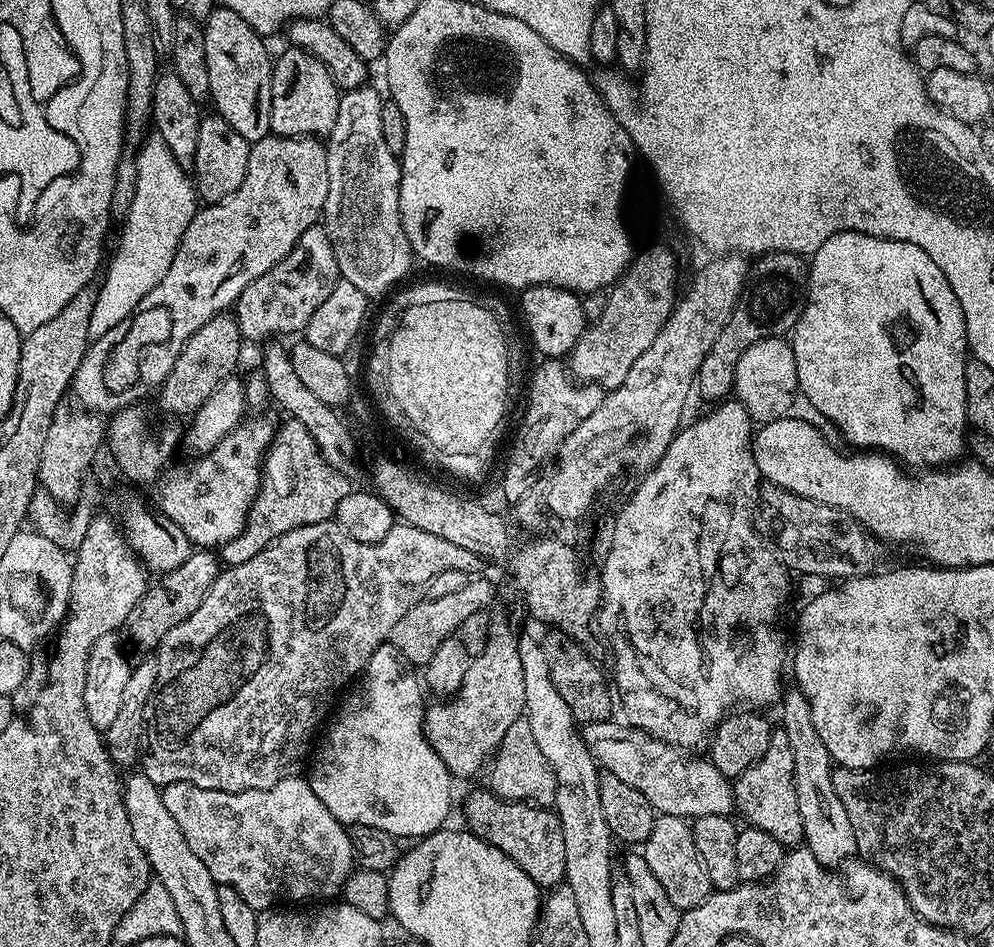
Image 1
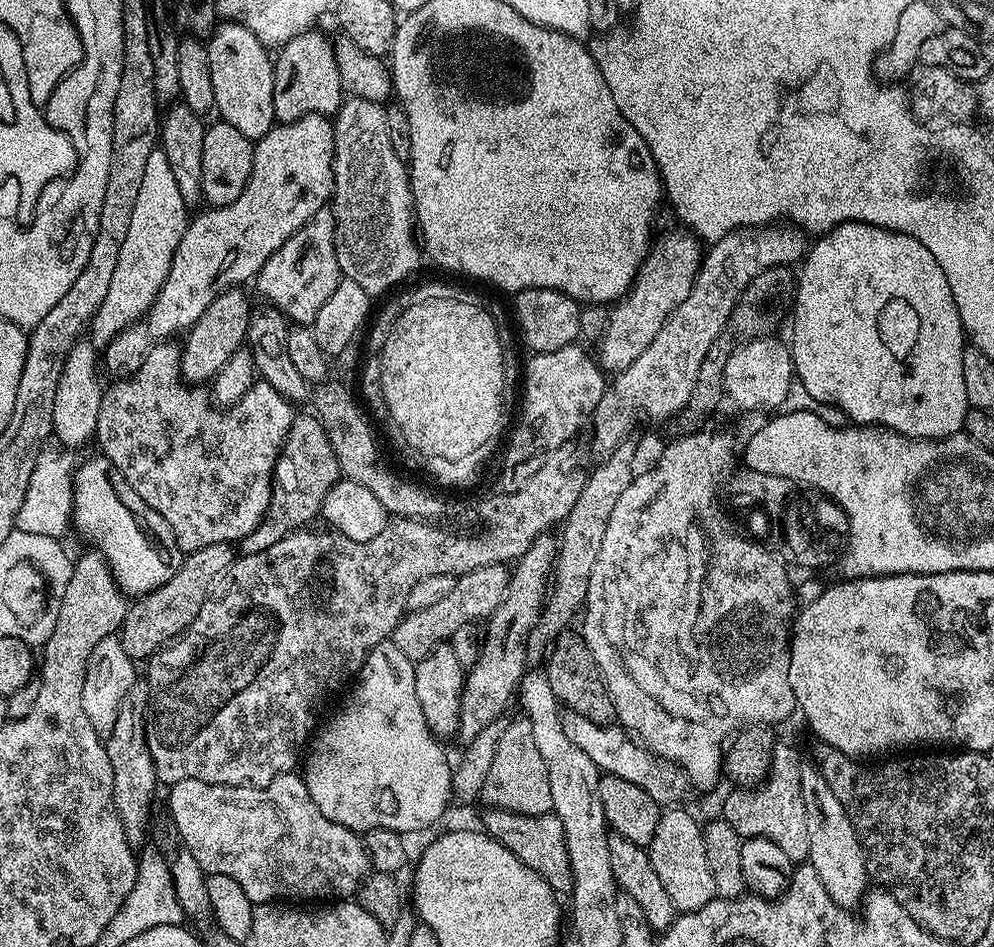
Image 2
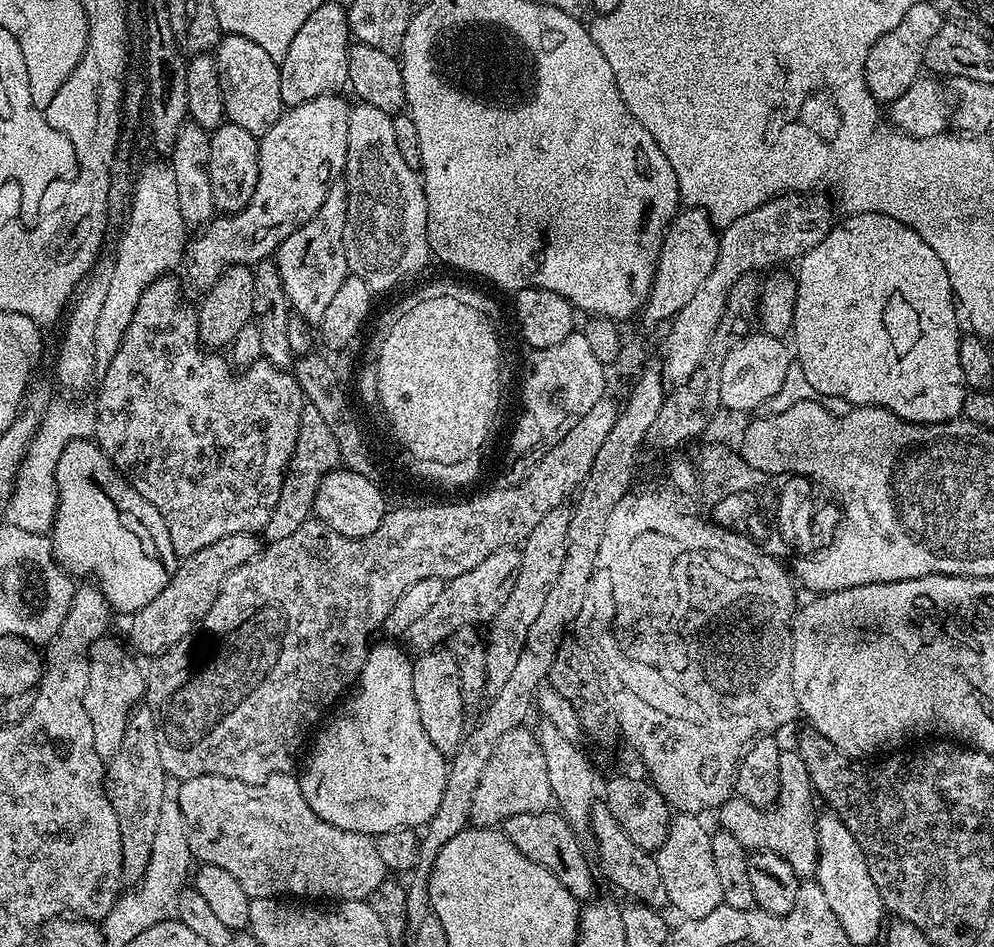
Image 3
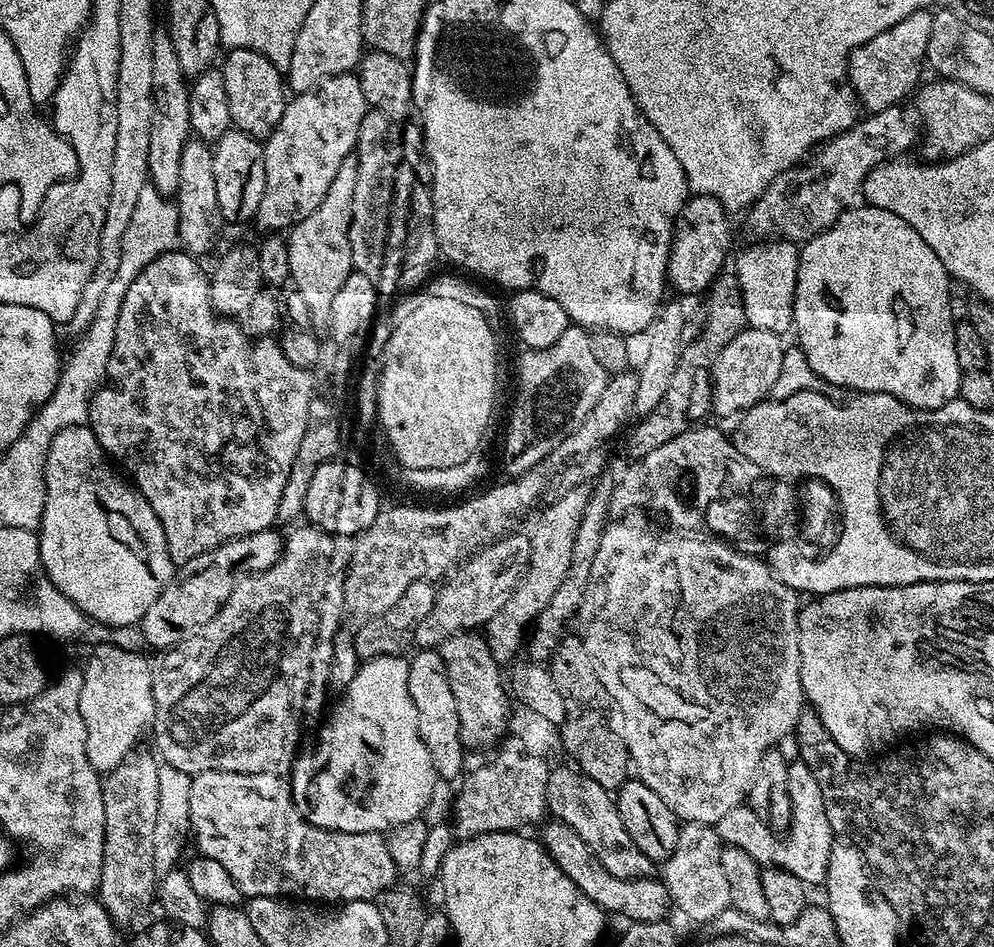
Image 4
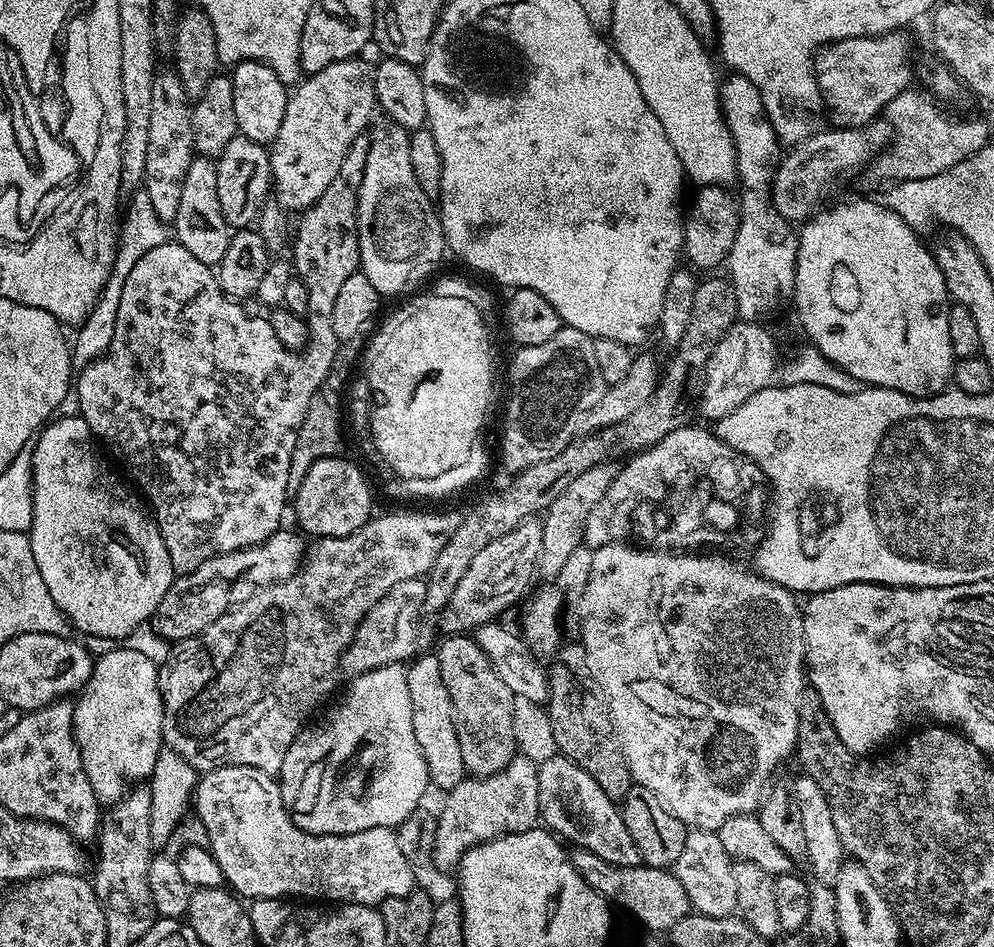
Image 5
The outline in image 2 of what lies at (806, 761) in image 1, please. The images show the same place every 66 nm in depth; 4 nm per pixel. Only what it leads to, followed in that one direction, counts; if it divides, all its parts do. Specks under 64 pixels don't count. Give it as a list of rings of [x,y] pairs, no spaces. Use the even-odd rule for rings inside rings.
[[[805,762],[802,766],[802,798],[806,802],[806,830],[810,834],[807,863],[812,865],[822,886],[826,886],[826,894],[830,894],[835,904],[840,908],[856,910],[861,907],[870,888],[864,851],[842,802],[838,802],[834,790],[830,790],[830,782],[826,782],[819,767],[811,763]]]

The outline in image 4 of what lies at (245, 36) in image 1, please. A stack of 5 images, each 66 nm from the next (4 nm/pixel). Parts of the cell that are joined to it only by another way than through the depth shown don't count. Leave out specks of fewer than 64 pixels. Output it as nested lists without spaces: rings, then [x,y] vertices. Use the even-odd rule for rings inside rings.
[[[249,48],[231,49],[223,57],[222,71],[226,82],[226,99],[230,102],[230,118],[239,131],[257,138],[267,138],[278,126],[286,103],[286,80],[265,56]]]

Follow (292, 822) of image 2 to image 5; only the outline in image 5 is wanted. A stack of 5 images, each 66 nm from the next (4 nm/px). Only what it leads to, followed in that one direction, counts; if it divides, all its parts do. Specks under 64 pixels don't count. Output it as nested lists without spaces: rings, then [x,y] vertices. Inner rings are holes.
[[[226,766],[203,773],[194,793],[194,816],[195,812],[208,835],[206,847],[218,866],[222,866],[227,887],[241,897],[252,900],[311,898],[316,902],[379,906],[386,898],[409,896],[417,887],[417,869],[402,854],[393,829],[371,828],[345,836],[310,834],[290,818],[280,797],[277,777],[268,776],[254,766]]]

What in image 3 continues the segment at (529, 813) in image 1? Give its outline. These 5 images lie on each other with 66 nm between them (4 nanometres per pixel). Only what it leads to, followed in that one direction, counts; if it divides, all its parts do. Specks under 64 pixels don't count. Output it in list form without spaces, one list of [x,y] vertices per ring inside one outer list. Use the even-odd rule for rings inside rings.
[[[549,810],[538,814],[514,814],[514,818],[505,820],[502,825],[504,837],[522,854],[526,854],[532,862],[538,862],[538,866],[546,866],[566,890],[578,902],[588,902],[597,895],[596,880],[592,877],[592,868],[588,865],[588,860],[584,857],[584,848],[580,845],[581,837],[566,822],[566,818],[561,816],[559,811]]]

